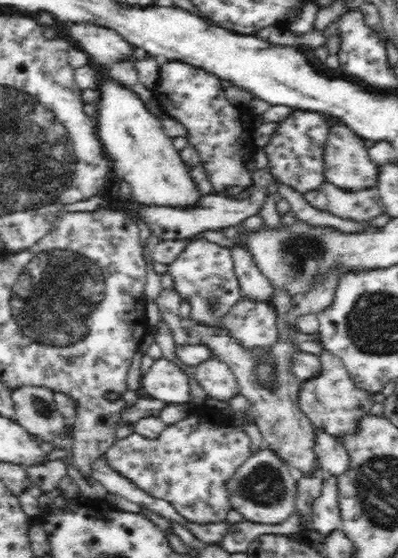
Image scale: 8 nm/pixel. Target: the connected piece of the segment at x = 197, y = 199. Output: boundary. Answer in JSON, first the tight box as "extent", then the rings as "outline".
{"extent":[96,75,206,207],"outline":[[[104,75],[98,88],[101,97],[96,119],[97,133],[112,159],[111,169],[129,183],[137,202],[145,207],[201,207],[206,195],[201,193],[191,169],[181,160],[179,150],[175,150],[172,138],[163,132],[159,119],[145,108],[143,100],[129,88],[117,85]]]}

